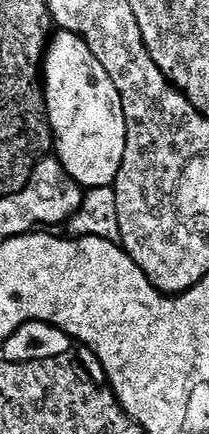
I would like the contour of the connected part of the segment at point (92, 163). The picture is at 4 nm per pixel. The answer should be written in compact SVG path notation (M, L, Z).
M60 30L49 39L42 79L55 159L85 190L113 187L126 154L126 118L118 90L110 74L106 74L106 66L94 58L81 36Z

